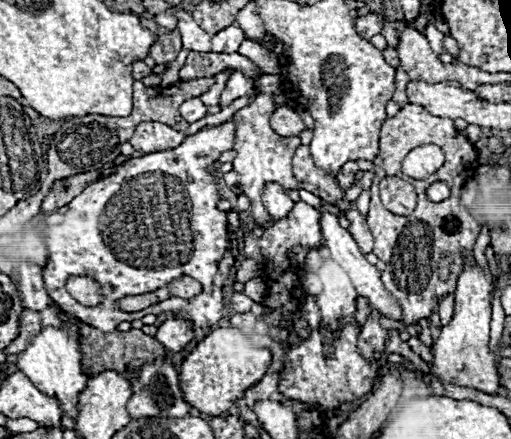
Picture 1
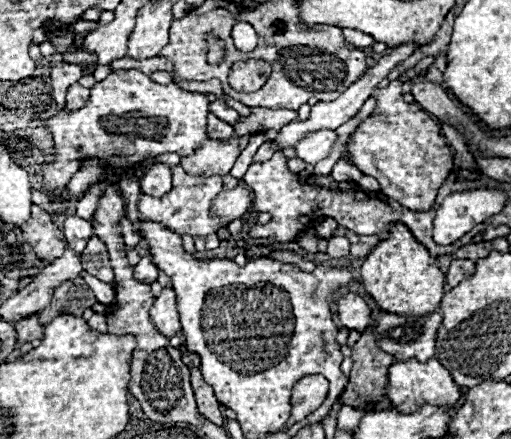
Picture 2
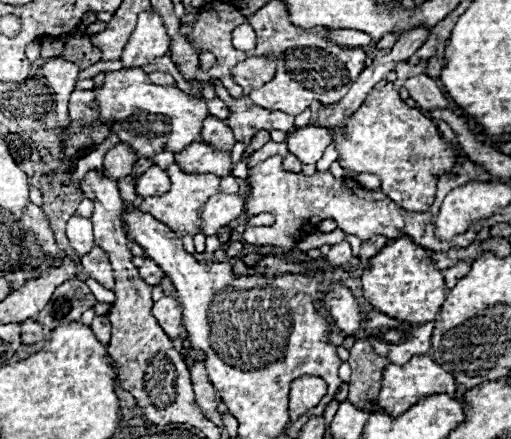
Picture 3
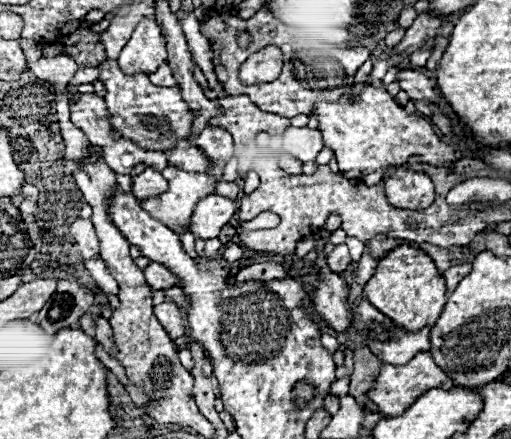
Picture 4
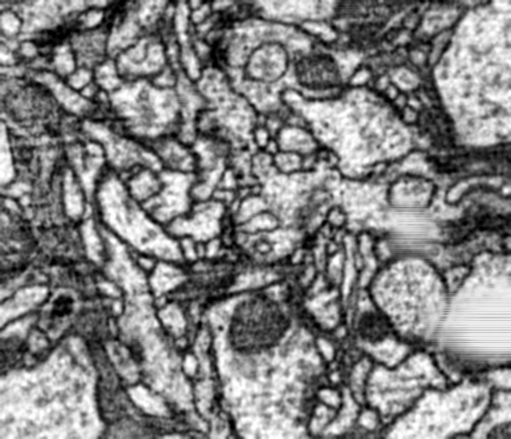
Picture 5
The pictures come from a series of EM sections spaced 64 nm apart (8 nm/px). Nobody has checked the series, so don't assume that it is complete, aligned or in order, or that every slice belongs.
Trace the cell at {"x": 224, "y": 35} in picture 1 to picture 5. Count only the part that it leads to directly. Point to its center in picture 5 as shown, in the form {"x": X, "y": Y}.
{"x": 92, "y": 241}

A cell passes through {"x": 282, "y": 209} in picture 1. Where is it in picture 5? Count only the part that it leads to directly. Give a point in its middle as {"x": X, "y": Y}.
{"x": 204, "y": 223}

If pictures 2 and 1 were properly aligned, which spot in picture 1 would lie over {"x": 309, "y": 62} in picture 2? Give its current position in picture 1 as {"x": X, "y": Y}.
{"x": 417, "y": 257}

